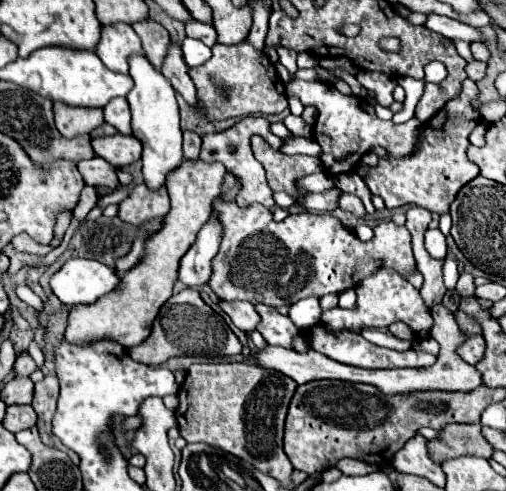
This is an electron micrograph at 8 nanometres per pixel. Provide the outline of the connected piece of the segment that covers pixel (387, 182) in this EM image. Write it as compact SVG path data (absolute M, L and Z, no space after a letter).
M466 78L462 84L460 98L446 104L446 108L442 108L432 120L420 126L418 148L414 154L400 156L400 158L386 156L380 158L376 166L362 164L362 168L366 170L364 174L366 186L374 196L382 196L386 208L416 204L436 214L448 212L448 206L454 200L456 192L466 182L470 182L480 174L480 168L474 162L470 162L466 156L466 150L470 146L468 136L482 122L482 116L472 106L476 96L478 96L476 82Z

